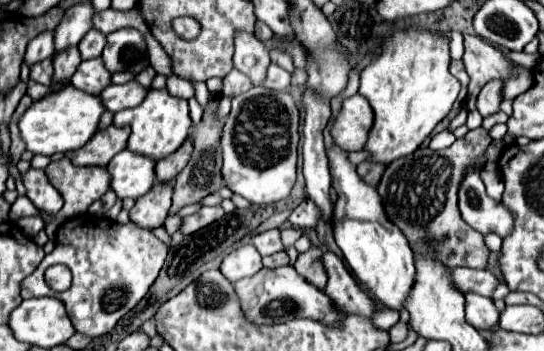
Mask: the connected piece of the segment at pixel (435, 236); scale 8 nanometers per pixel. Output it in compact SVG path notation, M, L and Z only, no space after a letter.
M478 127L468 131L464 139L454 141L448 149L432 151L420 147L416 153L392 161L378 183L388 219L400 227L414 249L424 249L424 243L430 241L438 249L438 259L448 267L486 269L488 265L490 251L484 237L464 223L460 215L458 189L464 175L472 169L476 159L484 157L490 143L488 131Z

